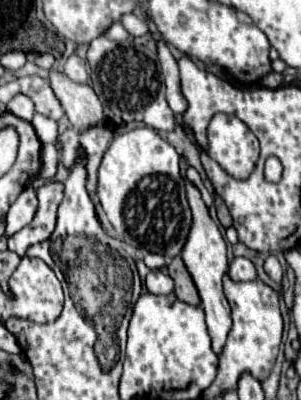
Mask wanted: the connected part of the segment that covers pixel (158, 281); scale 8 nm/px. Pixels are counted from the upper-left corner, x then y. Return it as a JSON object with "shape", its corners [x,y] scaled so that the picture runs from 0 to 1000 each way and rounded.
{"shape":[[[498,678],[485,693],[485,718],[505,738],[558,738],[578,728],[578,703],[551,678]]]}

